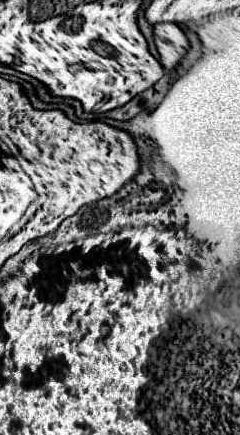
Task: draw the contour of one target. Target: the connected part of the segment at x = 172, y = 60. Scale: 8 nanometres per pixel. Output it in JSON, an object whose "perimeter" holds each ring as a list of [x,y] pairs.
{"perimeter":[[[176,23],[154,25],[154,43],[164,69],[174,69],[190,49],[186,33]]]}

